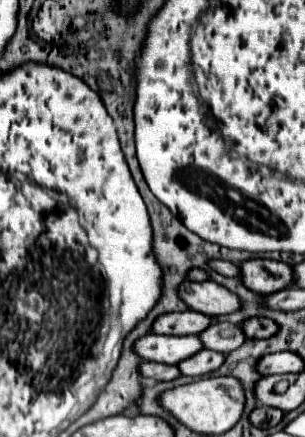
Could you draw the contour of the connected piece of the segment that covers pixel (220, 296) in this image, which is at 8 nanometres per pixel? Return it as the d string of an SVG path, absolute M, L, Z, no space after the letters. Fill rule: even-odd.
M184 280L178 286L178 296L188 308L198 310L202 314L210 314L212 318L220 314L230 314L240 308L240 300L230 290L212 280L204 282Z

